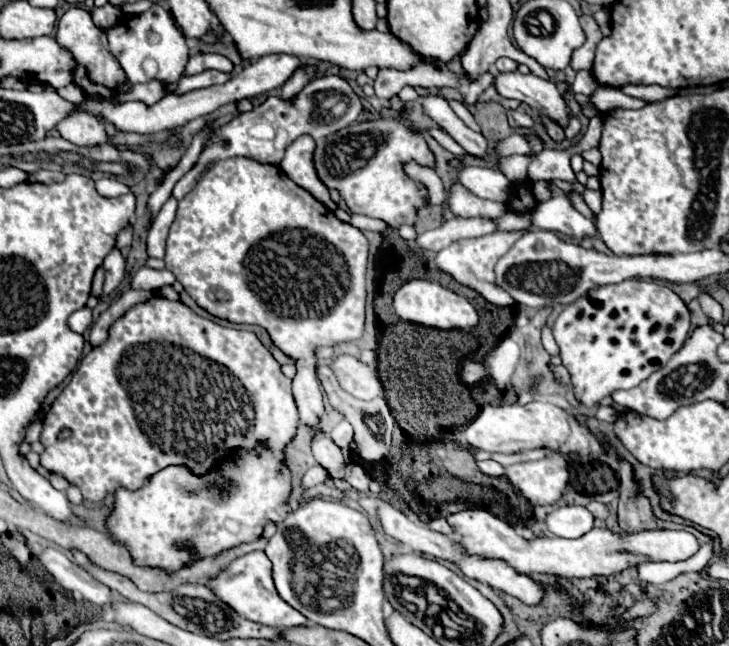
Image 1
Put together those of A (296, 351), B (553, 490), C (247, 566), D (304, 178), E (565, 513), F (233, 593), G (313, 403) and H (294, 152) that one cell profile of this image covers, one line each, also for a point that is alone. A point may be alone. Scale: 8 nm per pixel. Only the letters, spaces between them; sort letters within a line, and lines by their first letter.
A G
B
C F
D H
E

